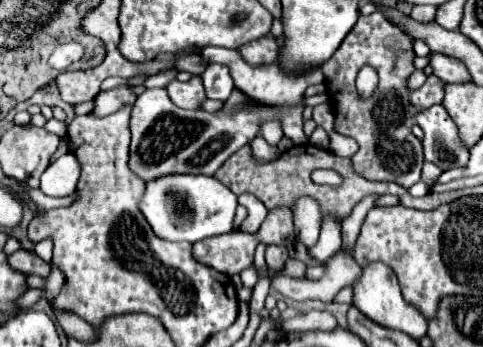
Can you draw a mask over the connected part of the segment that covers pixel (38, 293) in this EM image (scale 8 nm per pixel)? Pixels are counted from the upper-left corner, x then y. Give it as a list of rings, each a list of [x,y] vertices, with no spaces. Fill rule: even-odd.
[[[28,290],[21,295],[16,301],[16,305],[20,309],[28,310],[34,306],[34,302],[38,302],[38,298],[42,298],[44,292],[42,290]]]

